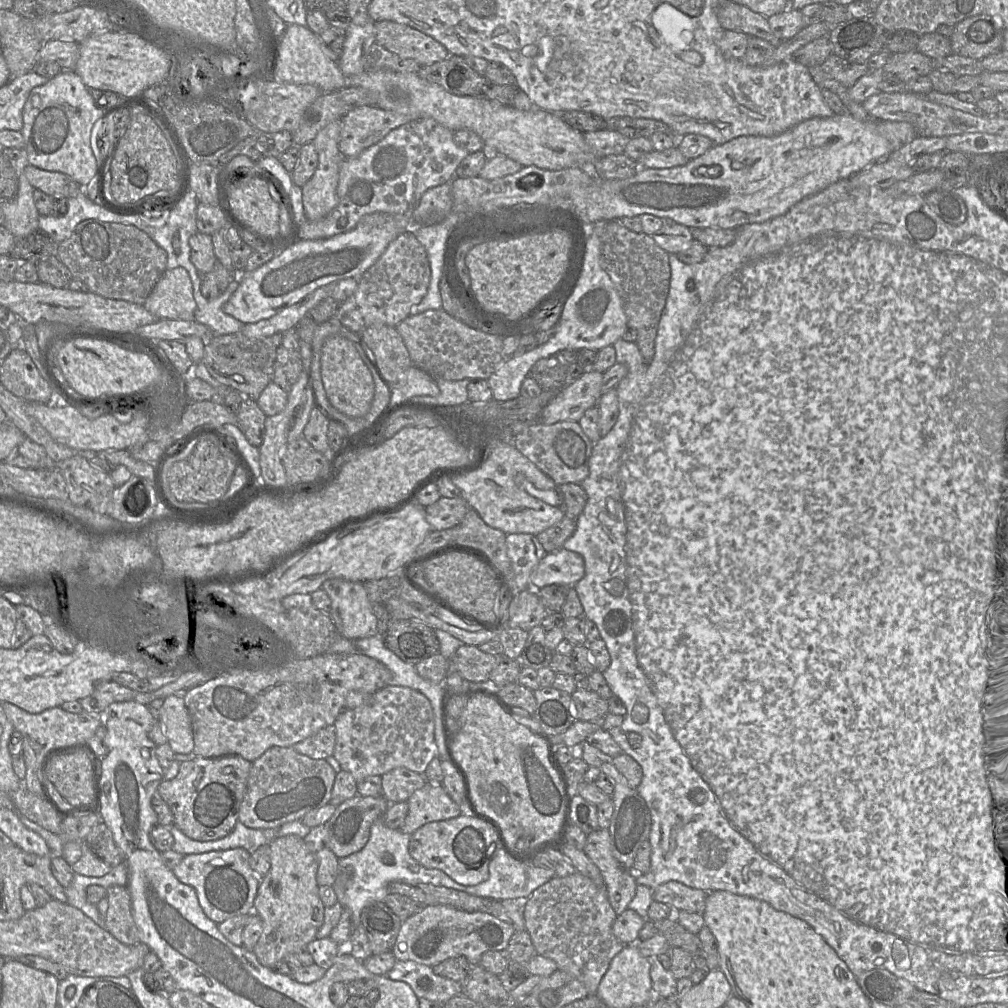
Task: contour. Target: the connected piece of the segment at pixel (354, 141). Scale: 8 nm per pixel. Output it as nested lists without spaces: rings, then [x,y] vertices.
[[[378,106],[356,107],[340,119],[339,150],[345,158],[354,158],[382,140],[391,130],[417,118]]]

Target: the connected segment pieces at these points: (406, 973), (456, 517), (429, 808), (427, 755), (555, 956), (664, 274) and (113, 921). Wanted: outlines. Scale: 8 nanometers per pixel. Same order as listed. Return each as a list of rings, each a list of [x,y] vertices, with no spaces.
[[[415,961],[396,962],[387,974],[393,980],[407,983],[418,998],[425,998],[440,1006],[461,994],[461,984],[433,972],[432,967]]]
[[[442,496],[437,502],[425,507],[425,518],[431,531],[450,529],[463,521],[469,509],[469,504],[461,496],[455,498]]]
[[[427,782],[407,800],[408,814],[400,828],[406,834],[413,834],[423,825],[458,817],[464,810],[444,790],[442,784]]]
[[[388,685],[376,691],[359,707],[345,708],[334,726],[333,756],[357,782],[398,767],[425,774],[431,760],[439,756],[432,705],[425,695],[409,687]]]
[[[578,871],[565,877],[554,876],[523,901],[524,923],[536,953],[553,960],[558,970],[579,980],[587,989],[588,995],[596,995],[600,981],[612,959],[625,947],[612,932],[616,917],[617,914],[608,900],[606,888],[599,887]]]
[[[606,221],[601,227],[602,266],[622,299],[627,325],[637,331],[636,344],[646,363],[654,357],[658,324],[669,294],[671,268],[669,253],[644,232],[632,232],[618,221]]]
[[[113,885],[106,888],[108,909],[104,929],[125,945],[141,942],[140,931],[134,921],[131,896],[127,886]]]

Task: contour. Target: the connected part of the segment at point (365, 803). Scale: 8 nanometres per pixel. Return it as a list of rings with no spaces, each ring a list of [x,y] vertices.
[[[359,794],[342,802],[336,807],[330,820],[325,823],[328,830],[331,851],[339,859],[342,859],[363,849],[369,840],[373,823],[382,816],[389,805],[389,801],[384,796],[371,797]]]

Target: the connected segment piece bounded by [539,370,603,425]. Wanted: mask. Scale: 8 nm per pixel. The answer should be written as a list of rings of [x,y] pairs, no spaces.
[[[585,371],[577,380],[566,384],[543,409],[539,421],[551,425],[561,421],[578,422],[586,410],[597,405],[602,394],[603,373]]]

